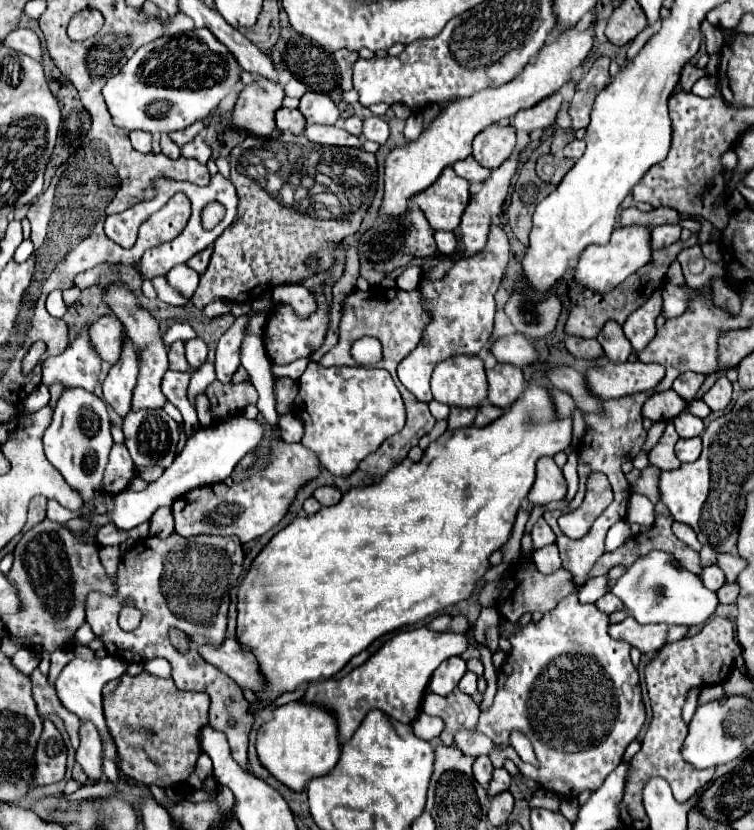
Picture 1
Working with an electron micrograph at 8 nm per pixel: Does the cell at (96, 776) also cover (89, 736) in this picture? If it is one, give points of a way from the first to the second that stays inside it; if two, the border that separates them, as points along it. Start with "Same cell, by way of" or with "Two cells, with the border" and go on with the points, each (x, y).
Same cell, by way of (93, 756)

